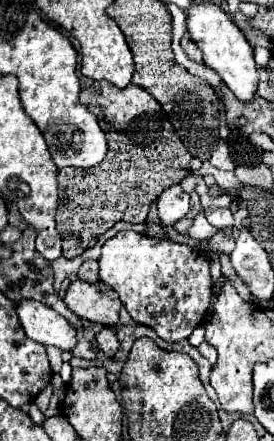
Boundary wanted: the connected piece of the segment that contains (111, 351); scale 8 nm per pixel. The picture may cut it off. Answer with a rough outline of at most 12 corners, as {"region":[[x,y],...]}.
{"region":[[103,328],[95,340],[107,358],[113,358],[119,340],[113,328]]}

